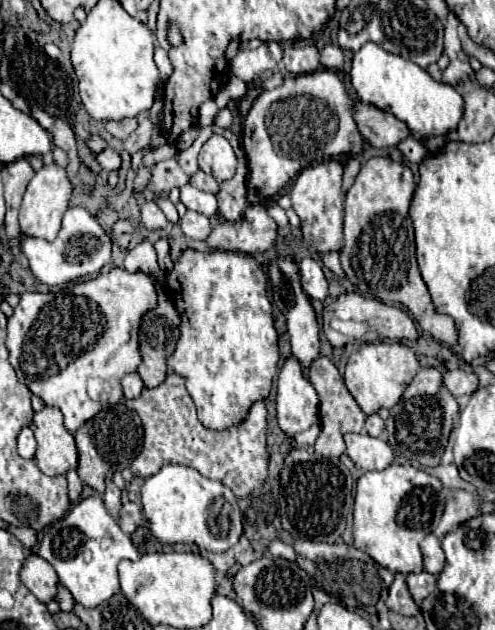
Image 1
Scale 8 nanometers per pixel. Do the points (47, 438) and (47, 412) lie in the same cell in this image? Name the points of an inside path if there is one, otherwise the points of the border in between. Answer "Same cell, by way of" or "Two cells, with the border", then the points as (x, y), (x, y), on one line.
Same cell, by way of (48, 425)

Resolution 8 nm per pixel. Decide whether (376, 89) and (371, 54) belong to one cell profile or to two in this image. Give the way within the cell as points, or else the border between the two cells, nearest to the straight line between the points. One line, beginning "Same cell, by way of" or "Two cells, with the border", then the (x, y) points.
Same cell, by way of (372, 72)

